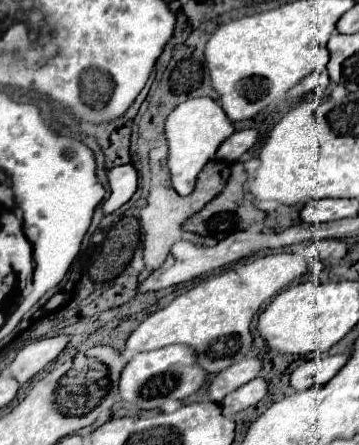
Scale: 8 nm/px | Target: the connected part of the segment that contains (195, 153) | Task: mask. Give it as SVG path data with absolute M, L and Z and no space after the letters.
M195 97L187 99L165 121L165 135L169 143L169 171L171 171L171 183L179 195L189 195L195 187L199 171L205 167L207 161L211 161L219 149L219 145L235 131L231 119L227 119L223 107L211 99L211 97Z

